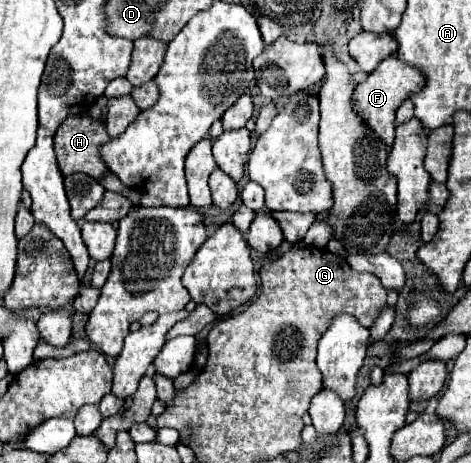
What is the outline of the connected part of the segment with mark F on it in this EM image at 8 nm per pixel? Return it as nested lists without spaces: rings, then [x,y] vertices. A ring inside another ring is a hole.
[[[392,54],[390,58],[382,60],[378,64],[378,68],[374,72],[370,72],[368,78],[362,84],[356,86],[356,90],[354,90],[354,106],[356,106],[358,114],[362,114],[366,124],[390,146],[394,142],[394,130],[396,130],[394,114],[396,114],[398,106],[406,98],[410,98],[414,92],[422,90],[424,84],[426,84],[426,78],[418,68],[398,60],[398,56]]]

